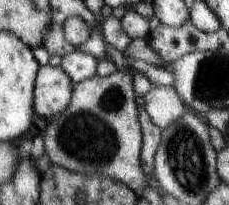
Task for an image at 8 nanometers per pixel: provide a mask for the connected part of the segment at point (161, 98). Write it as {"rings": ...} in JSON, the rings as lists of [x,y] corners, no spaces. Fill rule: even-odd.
{"rings":[[[152,85],[152,89],[140,100],[151,121],[159,129],[167,129],[175,121],[179,121],[187,107],[177,95],[173,86]]]}

